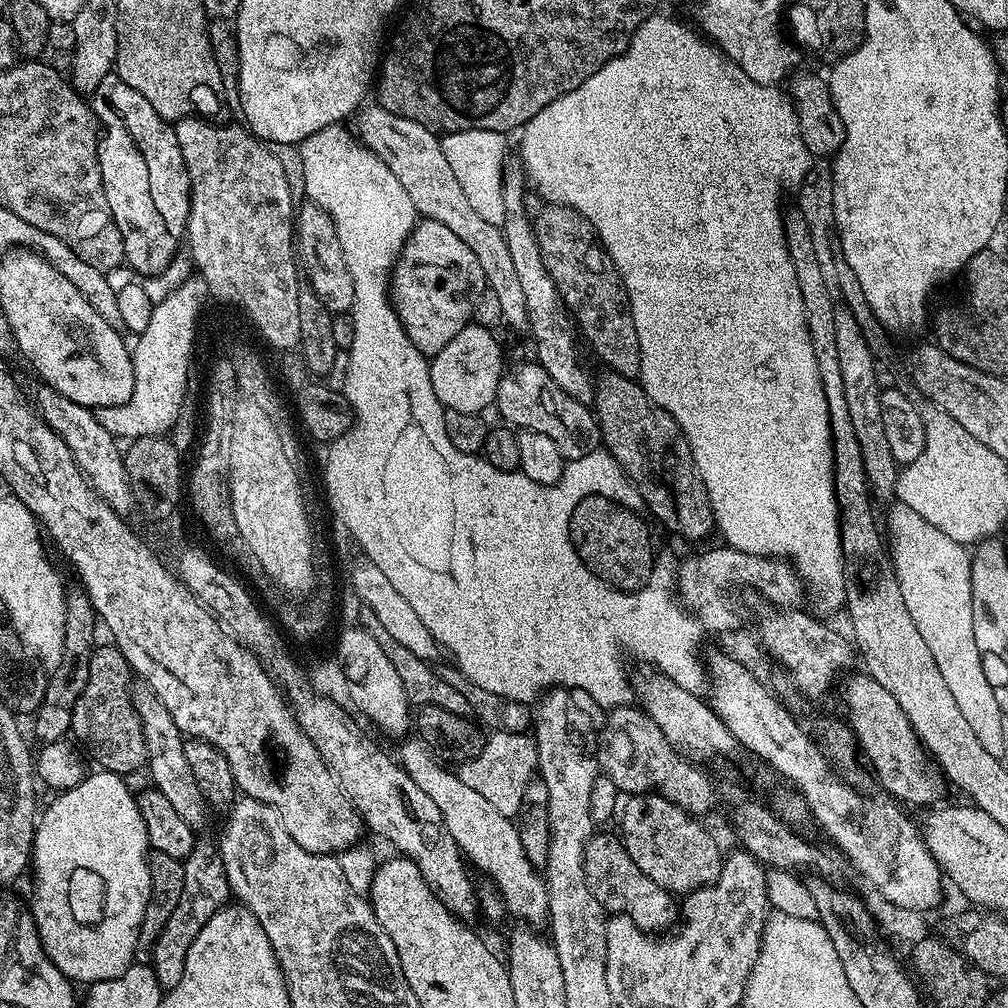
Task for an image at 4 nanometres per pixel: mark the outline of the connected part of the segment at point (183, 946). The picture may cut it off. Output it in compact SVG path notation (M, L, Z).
M204 842L197 843L186 859L183 860L184 877L182 878L182 898L178 898L178 906L174 906L174 914L170 914L166 926L162 926L162 934L154 942L150 953L150 967L158 978L161 989L167 990L178 986L182 979L182 970L186 970L186 954L198 938L198 930L210 922L210 918L230 900L230 889L224 863L219 851Z

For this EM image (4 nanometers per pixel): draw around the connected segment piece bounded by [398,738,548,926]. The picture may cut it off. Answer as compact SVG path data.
M405 739L400 744L405 743L400 748L398 763L410 776L414 786L430 796L434 806L442 814L446 830L460 847L465 861L473 869L488 872L487 879L500 893L505 909L520 919L517 921L528 926L543 925L548 918L548 887L544 885L543 875L526 856L515 823L509 817L498 814L498 810L494 810L494 802L486 802L486 798L478 794L478 790L466 786L460 775L453 769L452 772L448 769L451 767L438 762L423 740L410 739Z

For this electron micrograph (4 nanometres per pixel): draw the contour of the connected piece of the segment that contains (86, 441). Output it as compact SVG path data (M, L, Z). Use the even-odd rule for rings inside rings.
M40 386L36 392L35 407L40 417L48 423L50 430L54 430L70 448L74 462L80 467L80 473L88 479L92 489L107 502L114 511L127 514L132 508L132 492L134 485L128 478L128 471L124 465L124 452L119 448L117 437L109 434L106 426L102 426L100 416L86 406L78 406L78 402L70 402L62 394L52 388Z

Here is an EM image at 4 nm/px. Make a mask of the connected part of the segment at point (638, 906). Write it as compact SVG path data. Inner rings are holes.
M593 834L588 837L588 845L584 848L584 869L590 894L598 898L605 913L629 916L642 931L649 934L667 933L678 920L678 904L672 901L675 900L673 893L658 886L658 882L650 882L650 878L634 866L623 843L613 836Z

